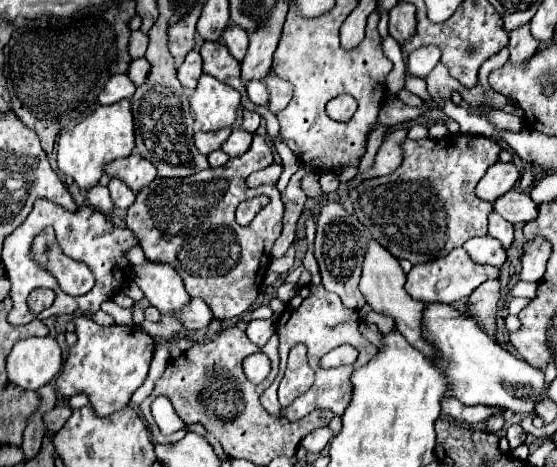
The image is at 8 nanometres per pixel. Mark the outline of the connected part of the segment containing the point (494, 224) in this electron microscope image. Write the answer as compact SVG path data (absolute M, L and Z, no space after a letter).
M493 212L489 218L489 236L497 238L507 250L513 244L513 226L507 220L503 220L497 212Z

